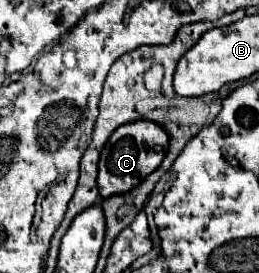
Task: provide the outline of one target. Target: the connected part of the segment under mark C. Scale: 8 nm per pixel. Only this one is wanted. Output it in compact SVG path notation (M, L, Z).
M138 119L126 125L120 125L110 139L106 141L102 153L100 153L100 163L98 163L98 189L102 197L126 193L132 187L136 187L144 177L148 177L152 171L160 167L168 153L170 145L170 135L168 131L148 119Z

